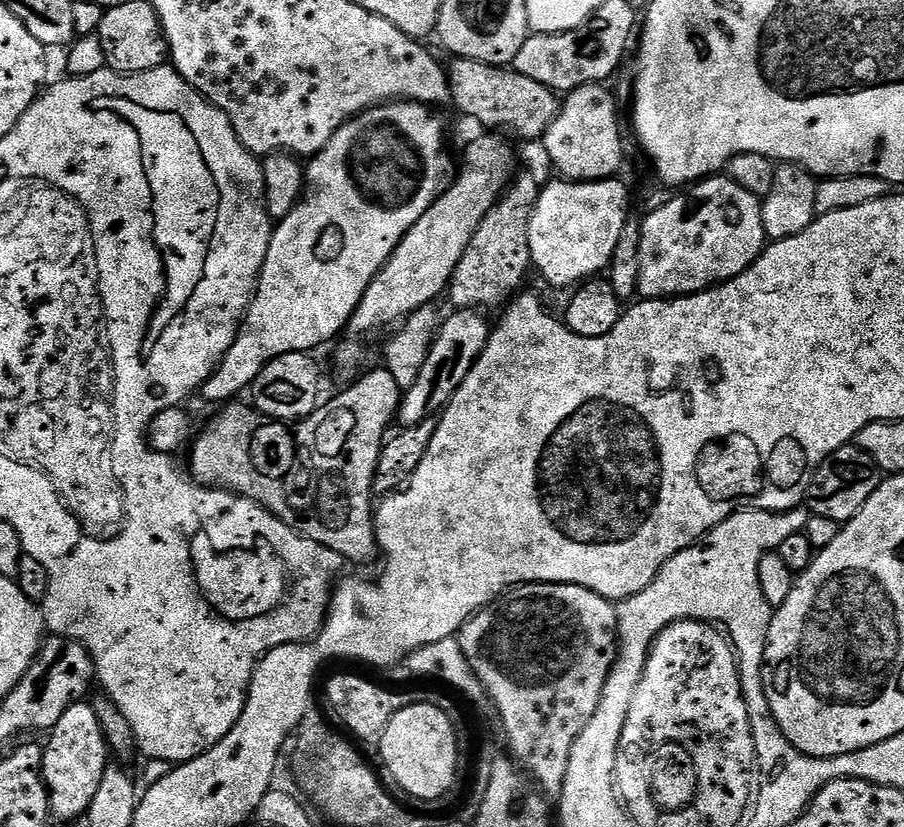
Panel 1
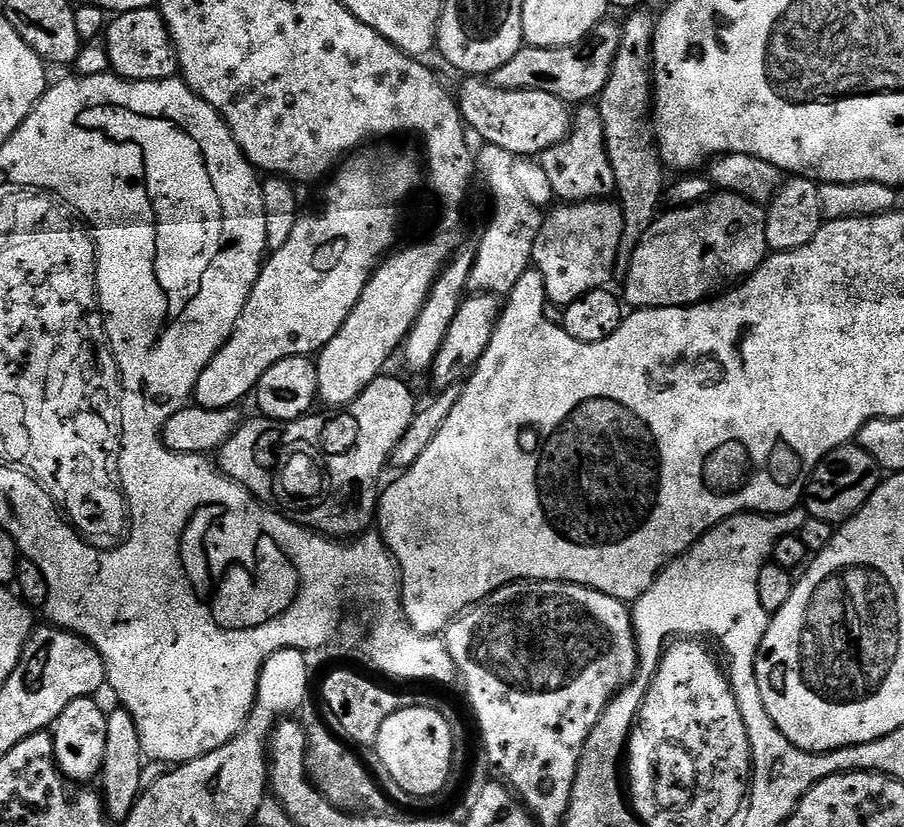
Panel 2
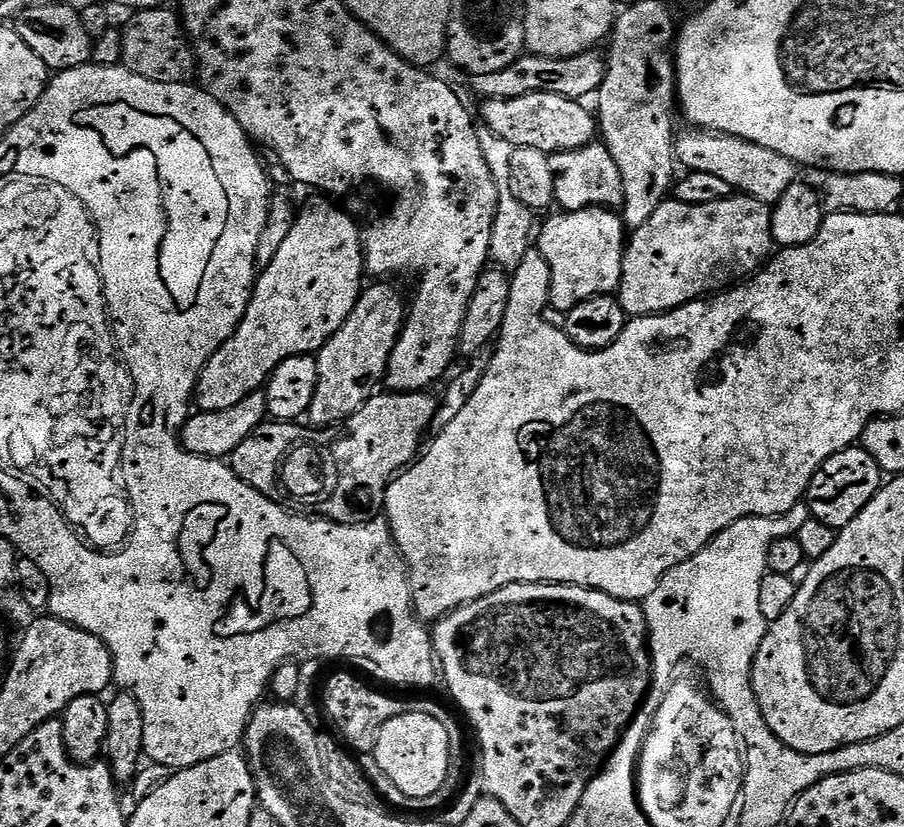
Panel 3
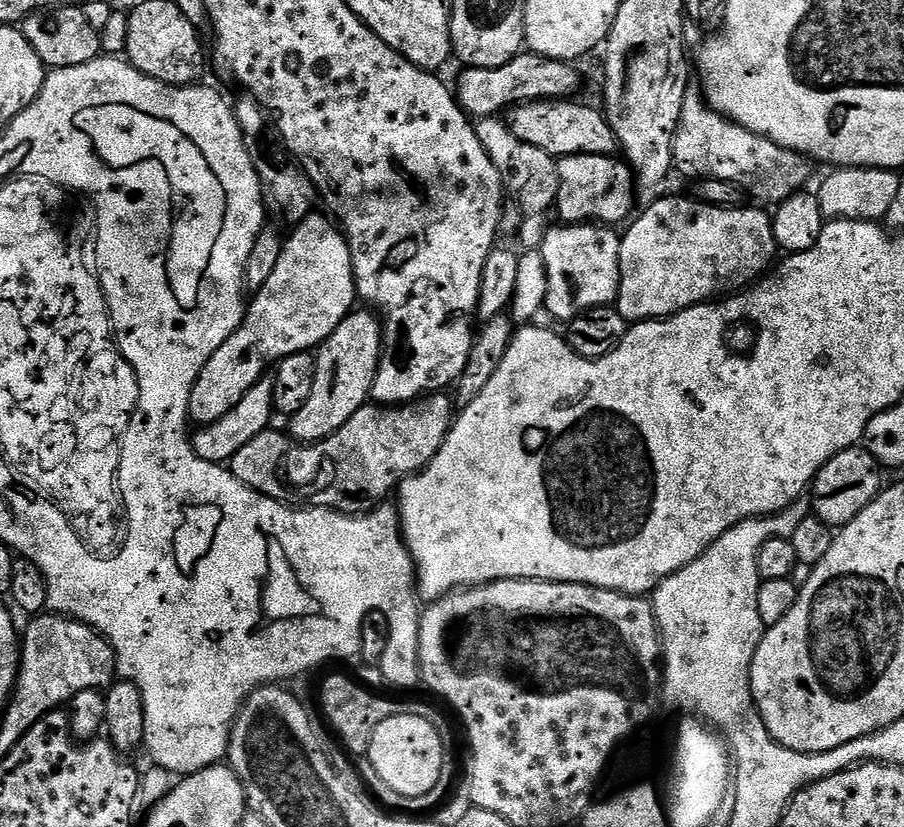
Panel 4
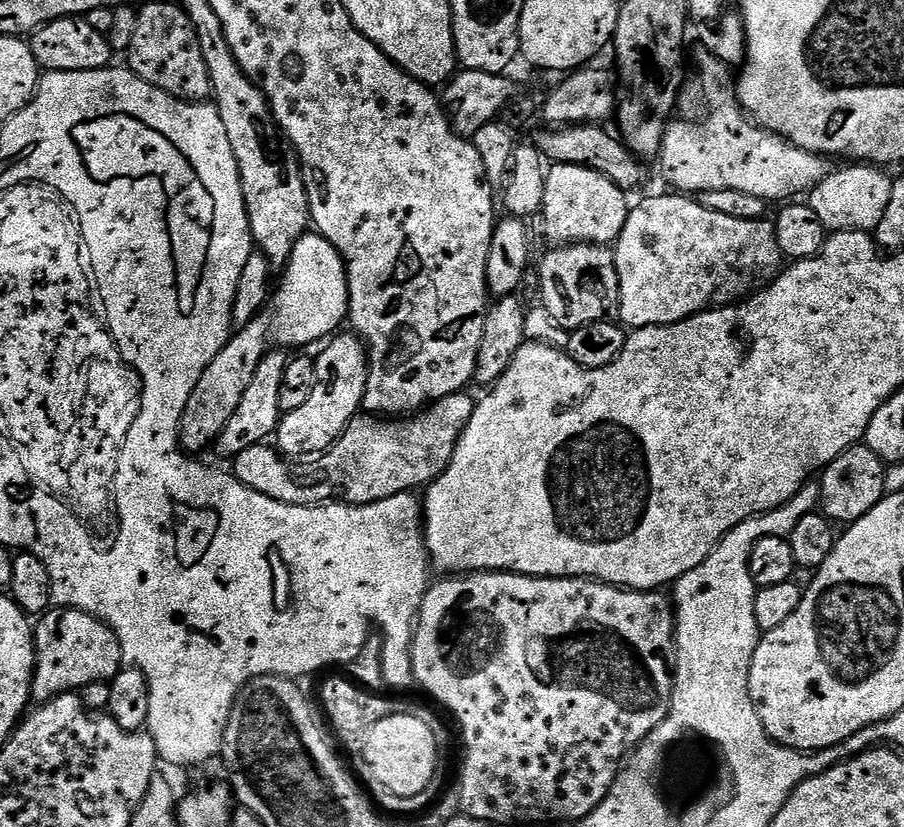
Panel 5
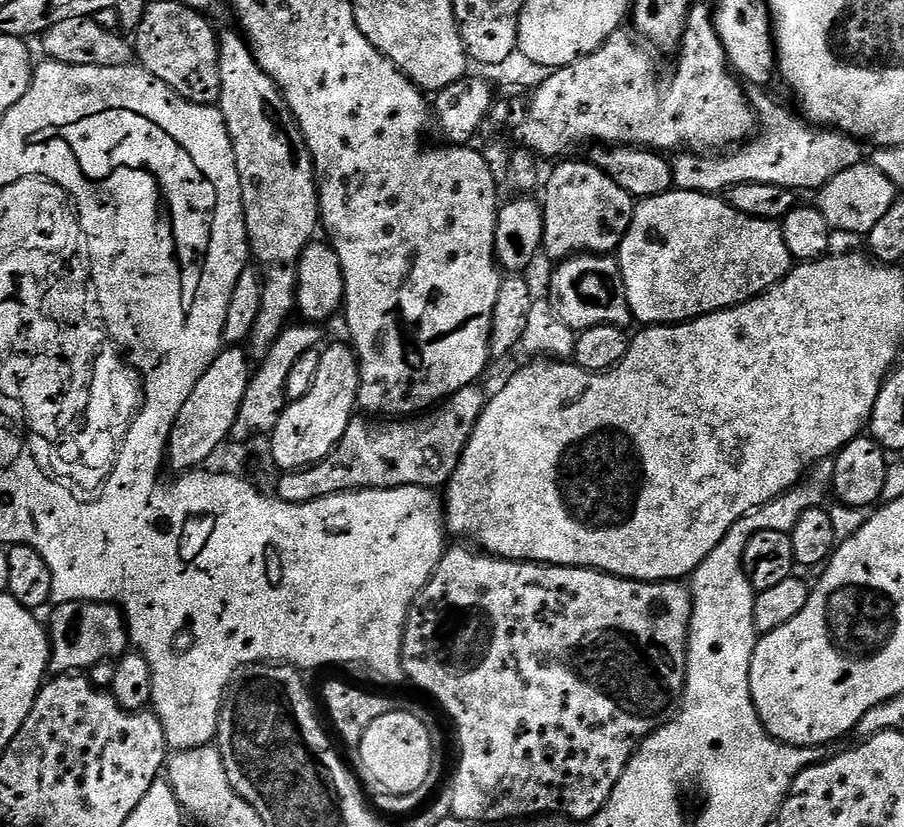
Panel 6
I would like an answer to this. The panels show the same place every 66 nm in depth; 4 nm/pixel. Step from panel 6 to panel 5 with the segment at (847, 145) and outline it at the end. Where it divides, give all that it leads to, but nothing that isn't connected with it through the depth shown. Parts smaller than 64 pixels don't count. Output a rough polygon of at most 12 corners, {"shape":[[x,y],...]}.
{"shape":[[700,42],[712,110],[671,121],[658,161],[684,194],[810,192],[827,157],[746,117],[732,66]]}

